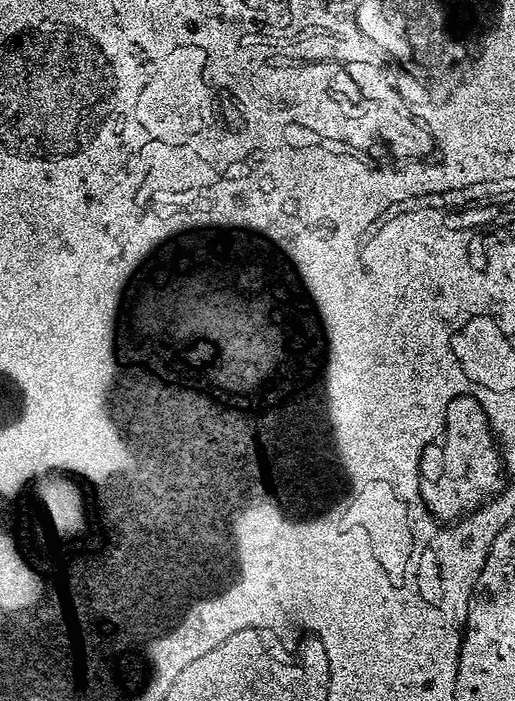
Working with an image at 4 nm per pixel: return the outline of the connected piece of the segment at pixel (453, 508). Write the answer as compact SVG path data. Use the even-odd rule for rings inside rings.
M462 395L451 397L448 403L443 404L446 423L438 426L435 434L429 437L418 460L420 496L439 523L454 518L462 512L462 508L474 506L474 502L480 498L494 494L487 484L488 472L494 471L497 464L495 459L488 460L487 440L490 440L490 436L485 421L480 418L472 420L472 412L464 404L467 404L466 398ZM464 484L468 484L468 488Z

